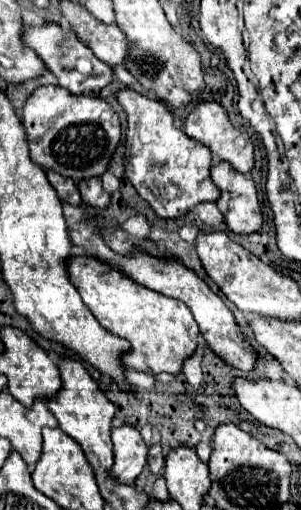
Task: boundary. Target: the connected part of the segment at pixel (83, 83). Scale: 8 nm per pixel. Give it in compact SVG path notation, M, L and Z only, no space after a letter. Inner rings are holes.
M46 23L46 25L42 25L42 27L26 25L26 27L24 27L24 33L22 33L22 39L24 39L26 45L30 45L30 47L38 53L38 57L46 63L48 71L52 71L52 73L58 77L60 87L68 89L68 91L74 93L74 95L78 95L78 93L98 93L100 89L104 89L106 85L110 85L110 83L114 81L112 67L106 65L104 61L96 59L96 55L94 55L86 45L82 45L82 43L78 41L76 33L68 33L68 31L64 31L64 29L62 29L60 25L56 25L56 23ZM82 57L88 57L88 59L92 61L92 65L94 65L88 75L80 73L78 67L76 67L76 65L78 65L78 59L82 59Z

